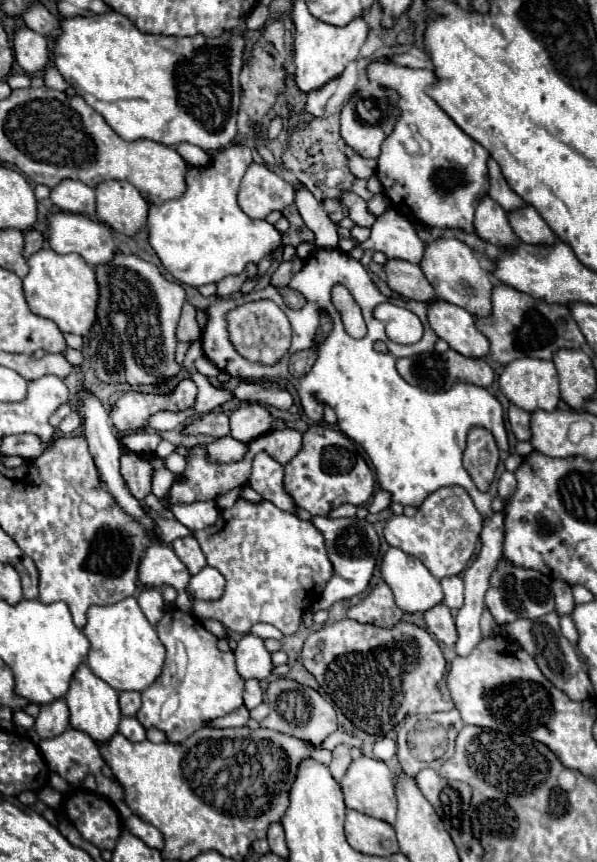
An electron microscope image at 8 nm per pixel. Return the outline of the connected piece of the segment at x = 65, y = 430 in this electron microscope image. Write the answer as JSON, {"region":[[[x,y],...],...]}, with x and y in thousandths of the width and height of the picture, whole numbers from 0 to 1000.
{"region":[[[119,477],[119,479],[99,491],[99,500],[102,500],[106,505],[119,505],[119,502],[126,502],[132,495],[136,495],[136,484],[132,484],[129,477]]]}

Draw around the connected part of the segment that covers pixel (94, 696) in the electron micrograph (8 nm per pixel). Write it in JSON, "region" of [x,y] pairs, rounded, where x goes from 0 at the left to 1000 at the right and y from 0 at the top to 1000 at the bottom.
{"region":[[[136,769],[129,774],[129,778],[119,788],[116,802],[109,806],[109,813],[112,813],[116,827],[119,827],[119,843],[149,850],[162,862],[183,860],[196,850],[199,836],[203,836],[196,802],[186,795],[179,795],[176,790],[169,790],[162,783],[156,783],[142,769]]]}

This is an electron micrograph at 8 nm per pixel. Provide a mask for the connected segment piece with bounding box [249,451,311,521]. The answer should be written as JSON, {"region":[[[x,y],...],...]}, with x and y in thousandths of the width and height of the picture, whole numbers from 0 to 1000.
{"region":[[[437,523],[437,526],[430,526],[424,530],[424,544],[420,544],[420,551],[417,551],[417,565],[427,567],[441,579],[464,586],[467,590],[474,590],[481,595],[491,595],[501,602],[521,604],[521,595],[497,588],[491,577],[484,577],[484,572],[477,572],[474,539],[467,535],[461,535],[457,530],[451,530],[451,526]]]}

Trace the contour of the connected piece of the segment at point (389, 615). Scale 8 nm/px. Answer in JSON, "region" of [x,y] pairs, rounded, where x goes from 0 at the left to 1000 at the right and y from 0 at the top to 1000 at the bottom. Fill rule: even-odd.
{"region":[[[635,676],[621,688],[585,706],[585,718],[595,718],[601,723],[628,723],[635,727],[658,727],[672,720],[675,709],[662,702],[658,688],[648,676]]]}

